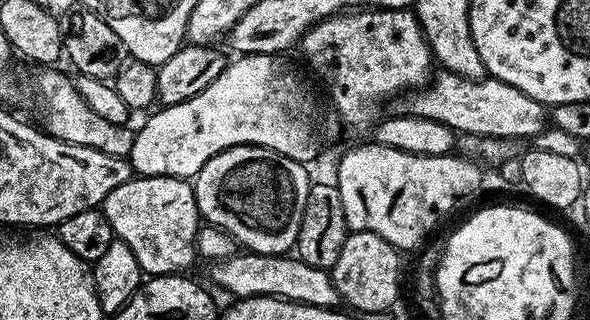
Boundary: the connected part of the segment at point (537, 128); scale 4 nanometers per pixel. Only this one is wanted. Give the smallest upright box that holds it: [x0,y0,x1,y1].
[411,71,547,139]

